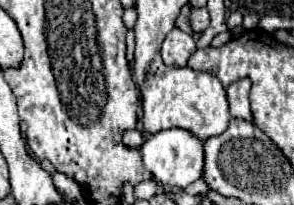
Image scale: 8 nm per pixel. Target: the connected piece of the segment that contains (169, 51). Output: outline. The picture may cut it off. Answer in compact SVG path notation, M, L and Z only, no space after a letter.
M174 27L166 35L166 39L162 43L164 65L168 65L168 67L186 67L186 61L194 51L196 51L194 39L188 33L184 33L178 27Z

